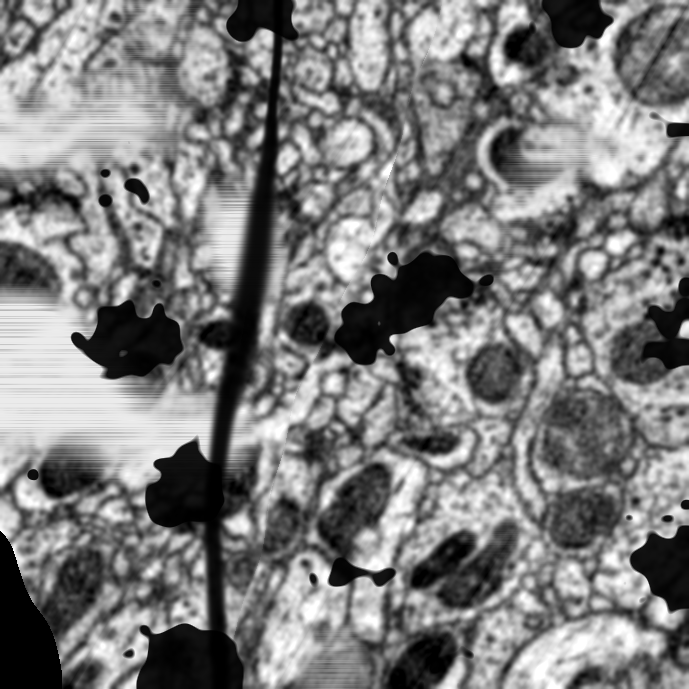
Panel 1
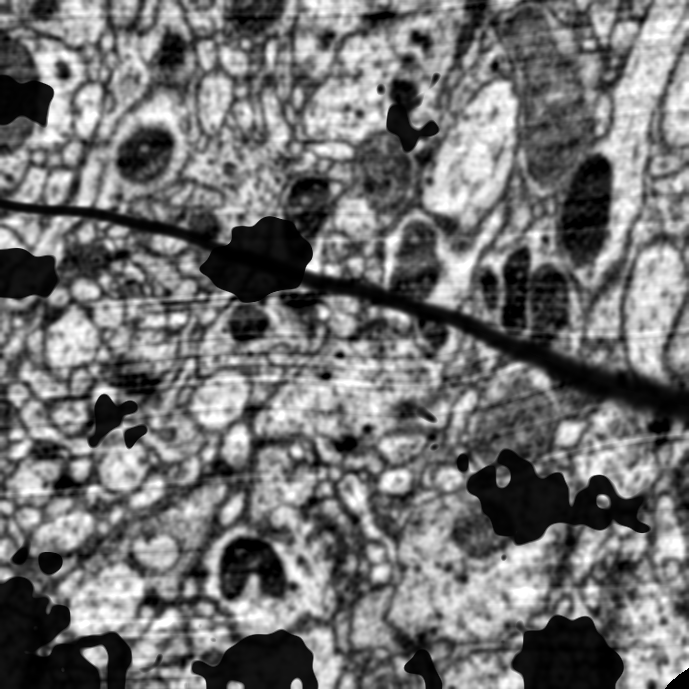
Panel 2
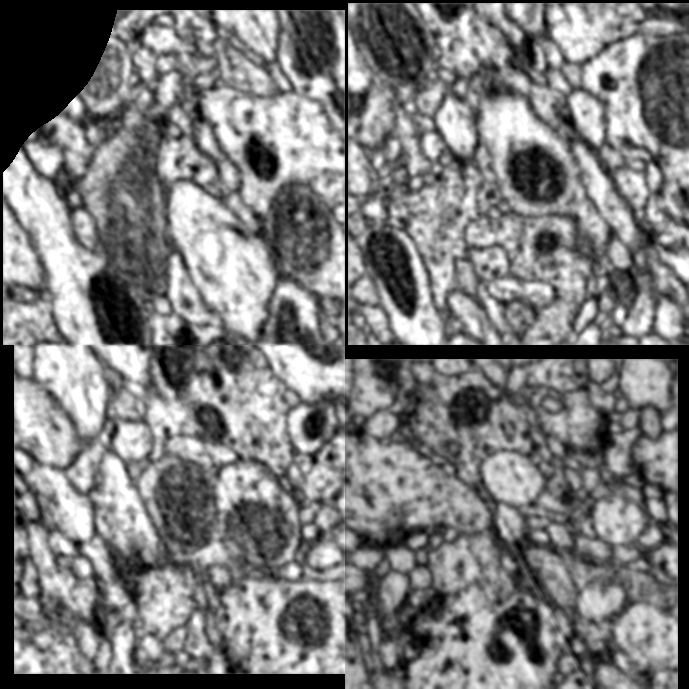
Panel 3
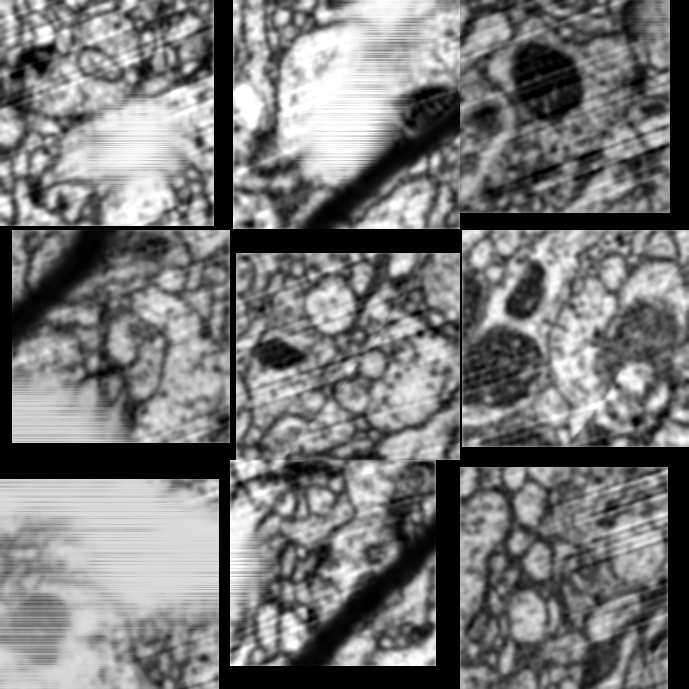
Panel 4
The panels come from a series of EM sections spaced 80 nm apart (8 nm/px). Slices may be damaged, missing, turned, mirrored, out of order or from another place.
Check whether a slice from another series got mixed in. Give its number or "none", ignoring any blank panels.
none

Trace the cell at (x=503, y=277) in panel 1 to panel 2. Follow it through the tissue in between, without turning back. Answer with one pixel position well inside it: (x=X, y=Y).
(x=356, y=494)

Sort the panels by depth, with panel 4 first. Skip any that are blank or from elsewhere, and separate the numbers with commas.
4, 3, 2, 1

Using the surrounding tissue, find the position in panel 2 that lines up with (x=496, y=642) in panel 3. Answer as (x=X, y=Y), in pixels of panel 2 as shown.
(x=265, y=571)

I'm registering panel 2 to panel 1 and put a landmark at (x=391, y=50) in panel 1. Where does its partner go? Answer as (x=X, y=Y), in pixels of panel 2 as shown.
(x=72, y=569)

